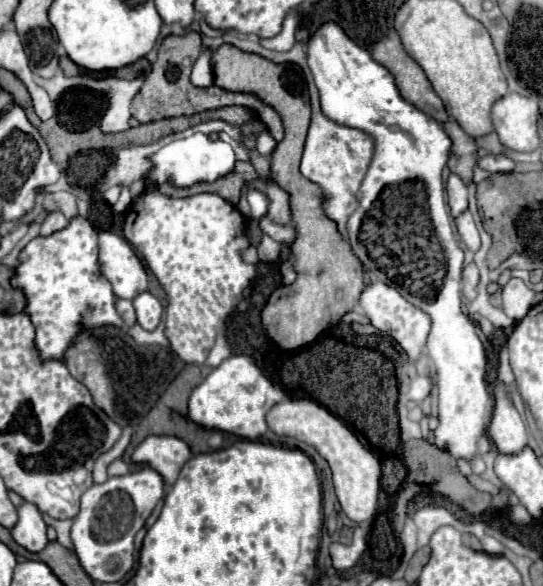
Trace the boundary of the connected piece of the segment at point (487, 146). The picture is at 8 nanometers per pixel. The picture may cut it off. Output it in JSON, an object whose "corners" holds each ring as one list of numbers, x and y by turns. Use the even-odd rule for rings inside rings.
{"corners":[[492,132,492,134,484,136,484,138,478,138,478,140,476,140,476,144,478,144,480,148,484,148,484,150,492,152,492,154,500,154,500,152,504,150,504,146,500,144,500,140,496,138,496,132]]}

